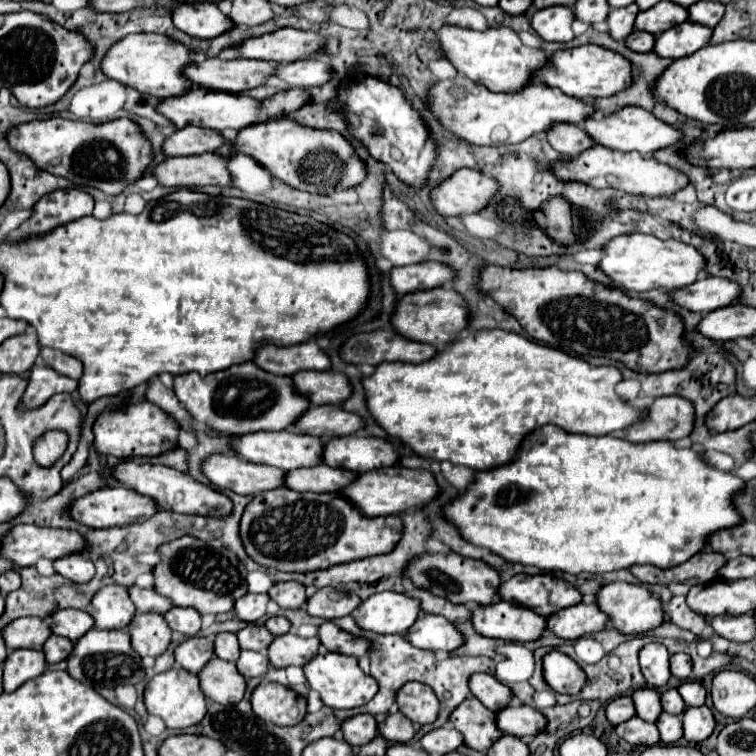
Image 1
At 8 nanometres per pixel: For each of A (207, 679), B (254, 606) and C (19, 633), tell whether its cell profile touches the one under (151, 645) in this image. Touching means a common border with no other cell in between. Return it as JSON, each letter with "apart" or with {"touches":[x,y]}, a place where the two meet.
{"A":"apart","B":"apart","C":"apart"}

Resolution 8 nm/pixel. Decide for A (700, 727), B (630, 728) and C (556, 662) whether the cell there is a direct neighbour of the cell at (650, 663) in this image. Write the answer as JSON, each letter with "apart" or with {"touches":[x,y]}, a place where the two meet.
{"A":"apart","B":"apart","C":"apart"}

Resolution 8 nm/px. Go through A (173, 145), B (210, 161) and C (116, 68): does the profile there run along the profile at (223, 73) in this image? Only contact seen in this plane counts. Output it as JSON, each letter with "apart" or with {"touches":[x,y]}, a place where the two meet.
{"A":"apart","B":"apart","C":{"touches":[185,76]}}

